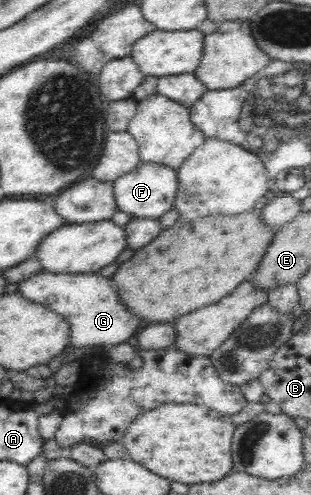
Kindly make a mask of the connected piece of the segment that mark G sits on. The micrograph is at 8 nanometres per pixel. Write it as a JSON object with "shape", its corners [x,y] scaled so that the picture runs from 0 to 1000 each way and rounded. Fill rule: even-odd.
{"shape":[[[132,545],[87,568],[61,572],[55,588],[93,608],[125,612],[203,638],[222,655],[222,701],[328,699],[360,701],[405,691],[466,653],[408,632],[386,610],[376,580],[357,560],[305,554],[203,554]]]}

